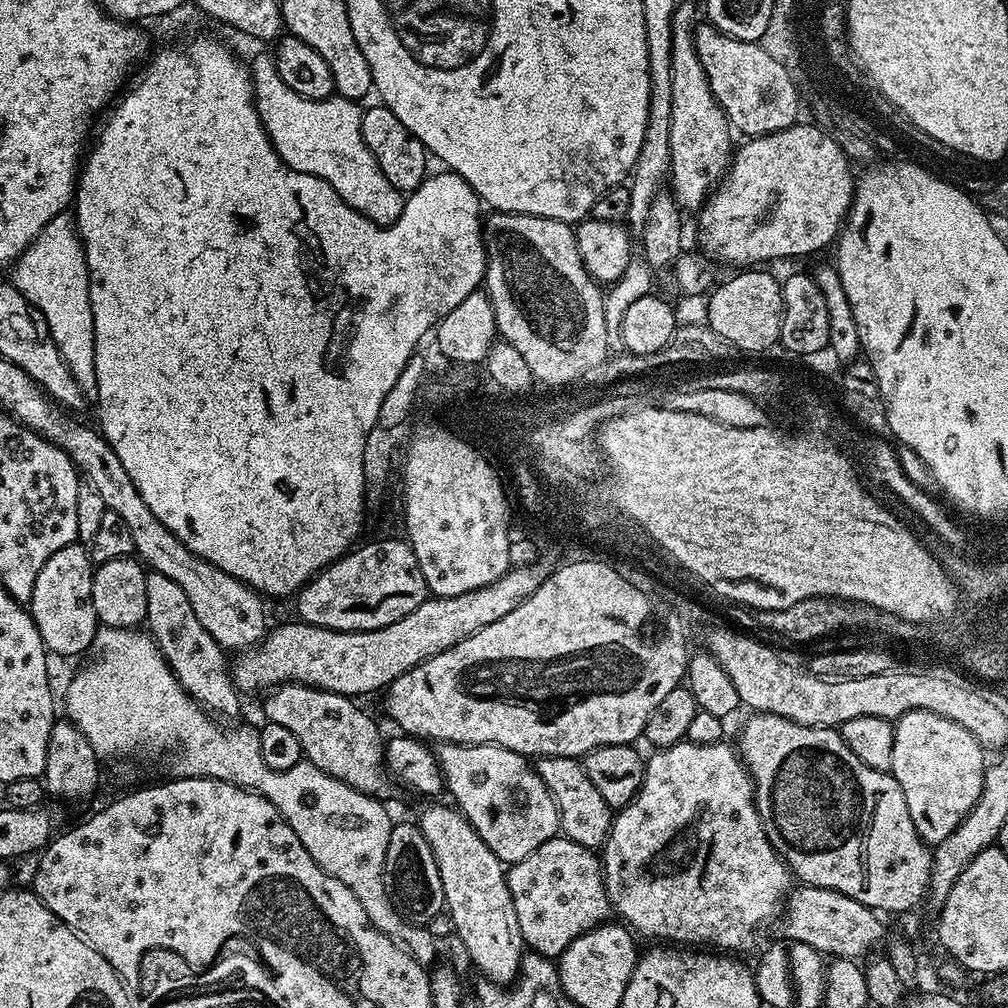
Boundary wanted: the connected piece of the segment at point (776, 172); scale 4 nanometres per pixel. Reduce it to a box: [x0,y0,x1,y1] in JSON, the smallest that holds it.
[699,122,854,266]

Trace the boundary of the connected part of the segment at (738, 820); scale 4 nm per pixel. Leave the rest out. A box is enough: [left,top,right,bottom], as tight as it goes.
[602,742,794,950]

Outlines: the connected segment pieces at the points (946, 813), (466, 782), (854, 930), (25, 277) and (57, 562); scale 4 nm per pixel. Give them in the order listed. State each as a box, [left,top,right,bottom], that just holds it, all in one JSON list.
[[892,710,986,846],[435,744,560,866],[782,887,886,960],[10,214,96,397],[30,542,98,656]]

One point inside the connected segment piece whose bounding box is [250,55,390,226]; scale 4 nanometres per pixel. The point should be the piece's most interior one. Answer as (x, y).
(323, 138)

